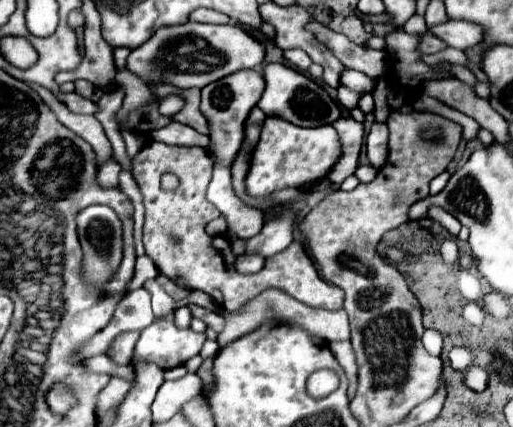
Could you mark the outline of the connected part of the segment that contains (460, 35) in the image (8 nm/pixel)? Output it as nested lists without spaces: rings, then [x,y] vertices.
[[[448,20],[446,24],[438,24],[430,28],[430,32],[442,38],[448,46],[458,48],[458,50],[472,48],[486,38],[486,32],[480,24],[466,22],[466,20]]]

